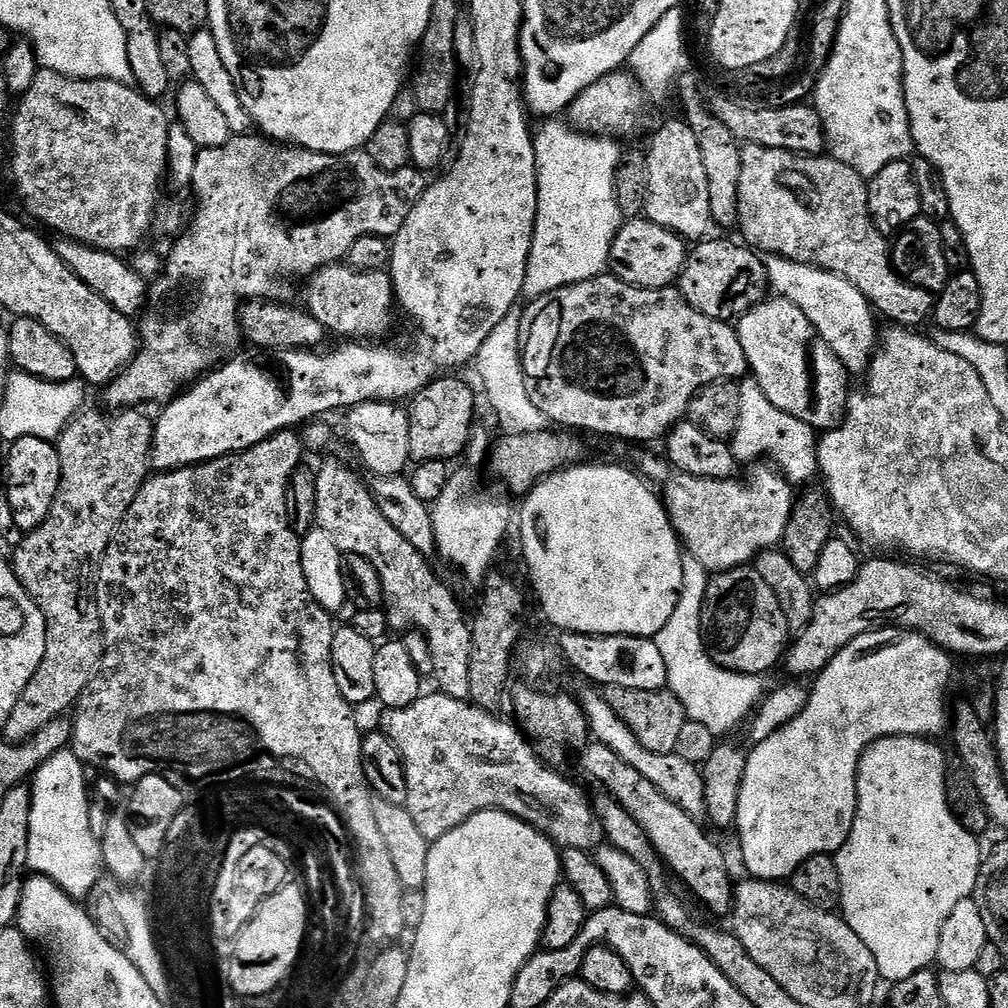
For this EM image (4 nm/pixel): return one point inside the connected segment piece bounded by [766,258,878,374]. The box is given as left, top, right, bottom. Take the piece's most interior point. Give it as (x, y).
(840, 315)

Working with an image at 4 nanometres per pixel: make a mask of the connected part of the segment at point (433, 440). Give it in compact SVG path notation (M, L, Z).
M444 374L426 385L422 391L411 397L407 405L408 430L409 430L409 461L416 464L425 464L435 460L452 462L456 455L463 453L468 447L468 439L472 436L474 425L472 419L476 416L476 396L472 388L464 380L455 380L455 375Z

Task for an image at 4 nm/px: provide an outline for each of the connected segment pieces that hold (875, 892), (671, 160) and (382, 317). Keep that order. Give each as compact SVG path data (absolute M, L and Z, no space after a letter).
M883 736L881 740L875 740L860 756L860 764L856 767L856 817L854 826L846 838L846 842L834 854L838 878L840 879L840 902L839 911L842 919L850 930L870 950L870 954L876 960L876 972L887 982L905 980L914 974L931 969L936 964L938 952L938 938L946 918L958 906L958 902L973 899L980 883L980 865L982 863L982 851L980 844L956 821L948 806L948 788L944 785L944 756L936 742L921 742L916 738L905 738L902 736Z
M683 119L668 120L652 136L646 147L646 174L648 187L644 197L643 215L652 224L665 228L685 242L699 242L709 235L708 228L713 227L710 214L710 190L706 186L706 170L702 170L702 150L698 150L698 138L694 130Z
M329 266L327 268L321 268L315 276L311 277L307 281L308 289L304 292L304 304L303 307L306 309L306 312L312 319L320 323L320 327L324 329L325 333L331 334L332 332L336 336L344 336L345 341L348 342L376 342L380 335L387 330L388 327L392 324L392 308L394 312L394 297L392 295L392 289L390 287L390 281L383 271L373 270L370 272L358 272L347 266Z

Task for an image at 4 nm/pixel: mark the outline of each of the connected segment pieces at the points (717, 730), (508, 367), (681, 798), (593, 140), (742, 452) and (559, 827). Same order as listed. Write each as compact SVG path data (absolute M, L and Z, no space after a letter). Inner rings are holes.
M692 562L685 567L678 606L674 606L670 622L662 626L654 639L666 666L667 691L674 693L678 702L682 702L689 721L702 723L716 738L724 738L727 732L734 731L744 719L745 723L755 713L766 695L766 687L760 676L727 672L708 657L702 634L702 602L706 598L709 579L709 573L701 564Z
M514 310L490 330L490 338L482 342L474 361L474 369L484 383L484 392L488 395L488 404L496 415L498 423L504 427L503 431L510 436L534 434L541 431L542 417L533 402L528 397L528 384L524 381L524 368L520 365L522 351L522 333L520 322L522 316Z
M603 695L588 696L582 700L584 717L588 720L588 731L595 743L606 746L642 774L656 787L661 794L690 817L700 818L704 816L704 777L701 769L695 764L683 761L674 755L659 756L650 750L646 750L634 738L634 734L621 722L616 714L610 710L608 703L604 701Z
M560 122L545 123L544 132L534 136L538 206L523 290L528 298L601 275L608 268L610 246L622 223L614 194L614 174L622 155L619 143L556 123Z
M748 378L739 385L740 413L738 426L730 437L730 451L741 465L755 465L764 455L768 455L781 476L793 486L807 482L811 476L817 475L816 445L817 429L811 428L806 422L794 418L778 410L757 386L755 379Z
M433 691L433 696L422 694L410 706L405 708L389 708L383 714L380 724L378 724L379 731L384 733L388 741L396 747L400 755L400 761L404 763L404 773L406 774L406 786L408 787L408 803L406 805L410 818L414 818L414 826L418 826L419 833L422 838L426 838L429 842L442 838L450 830L454 830L458 826L465 824L470 817L479 812L505 812L511 816L516 816L524 823L529 824L534 830L538 830L548 840L552 841L560 850L571 850L574 852L588 852L597 847L596 832L598 836L598 821L596 813L590 802L576 790L575 786L570 784L564 777L558 776L551 772L545 761L533 750L533 747L521 736L515 727L511 728L508 724L503 724L499 720L499 715L487 712L481 708L477 708L475 704L468 700L459 700L458 698L450 698L444 695L443 692Z

